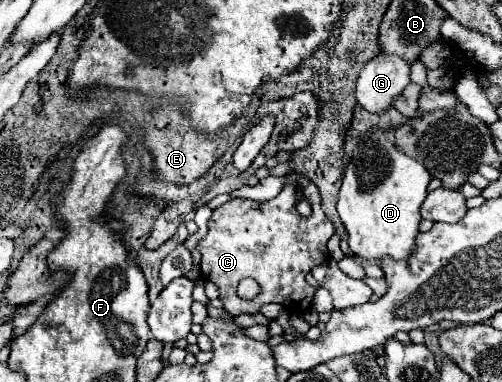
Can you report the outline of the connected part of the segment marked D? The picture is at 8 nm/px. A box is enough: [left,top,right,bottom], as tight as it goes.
[338,131,430,263]

